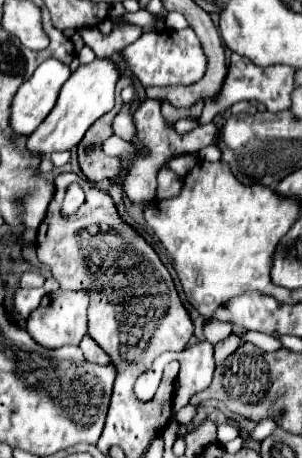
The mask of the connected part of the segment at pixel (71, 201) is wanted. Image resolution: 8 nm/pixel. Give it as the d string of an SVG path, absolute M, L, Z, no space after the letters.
M73 185L73 187L67 191L67 197L65 197L65 201L63 201L63 215L75 213L75 211L81 207L83 199L85 199L85 195L83 195L81 187L79 187L79 185Z

